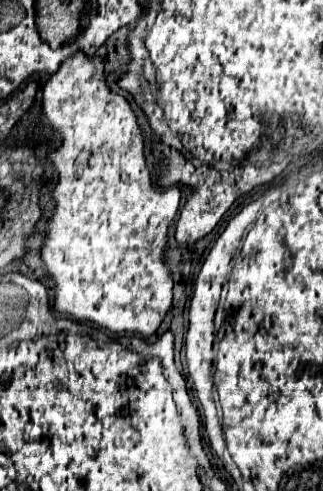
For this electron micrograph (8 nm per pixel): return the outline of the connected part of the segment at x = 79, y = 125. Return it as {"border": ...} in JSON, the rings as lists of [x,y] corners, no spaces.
{"border":[[[75,53],[45,83],[43,113],[51,127],[63,135],[63,145],[51,151],[51,159],[59,171],[53,186],[57,201],[53,223],[45,247],[43,263],[57,285],[55,311],[76,321],[93,322],[112,334],[151,337],[165,313],[171,309],[173,275],[163,263],[163,247],[167,243],[167,227],[179,213],[179,187],[161,189],[151,183],[151,175],[143,153],[143,135],[135,123],[135,115],[123,95],[111,93],[105,83],[105,69],[99,59]]]}

